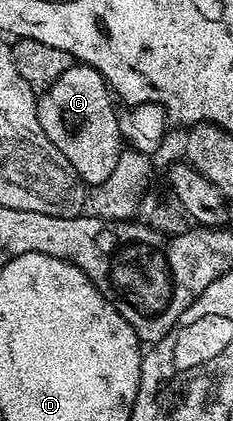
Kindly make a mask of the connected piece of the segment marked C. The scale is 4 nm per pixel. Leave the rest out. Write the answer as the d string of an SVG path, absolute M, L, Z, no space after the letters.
M80 62L73 63L71 70L67 70L67 74L63 74L63 78L59 78L50 88L44 89L37 102L37 117L39 126L43 126L43 134L47 138L51 138L51 142L55 142L55 146L59 146L63 158L67 158L67 162L71 162L71 166L75 166L75 174L79 174L79 178L87 186L107 182L107 178L111 174L111 170L115 170L115 165L119 162L119 154L123 150L121 131L117 121L119 112L118 109L113 109L113 102L115 104L114 93L99 74L99 70Z

